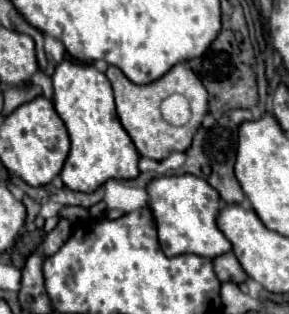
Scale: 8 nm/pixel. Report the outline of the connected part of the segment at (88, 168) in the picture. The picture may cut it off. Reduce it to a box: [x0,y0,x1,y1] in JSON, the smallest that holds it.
[53,61,139,193]

